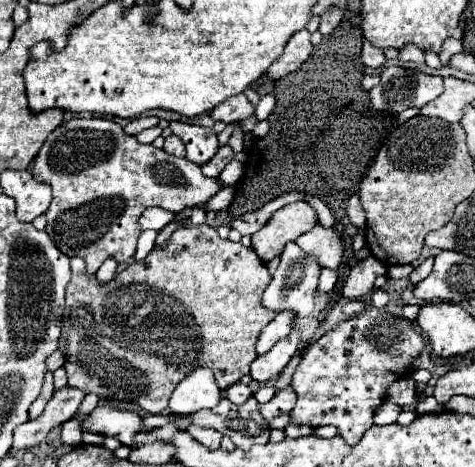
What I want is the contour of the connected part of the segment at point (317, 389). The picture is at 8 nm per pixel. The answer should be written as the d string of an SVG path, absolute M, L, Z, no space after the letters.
M377 289L369 309L341 321L301 355L293 375L297 403L291 421L299 425L333 425L347 445L357 445L363 433L373 425L377 405L385 401L387 389L413 369L413 359L425 351L425 339L413 329L413 321L389 313L385 307L389 295Z

